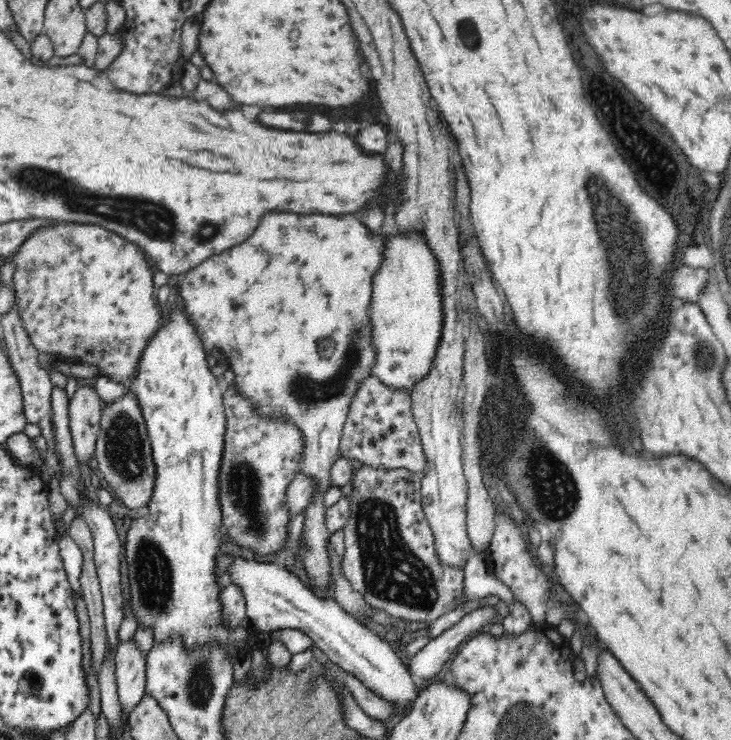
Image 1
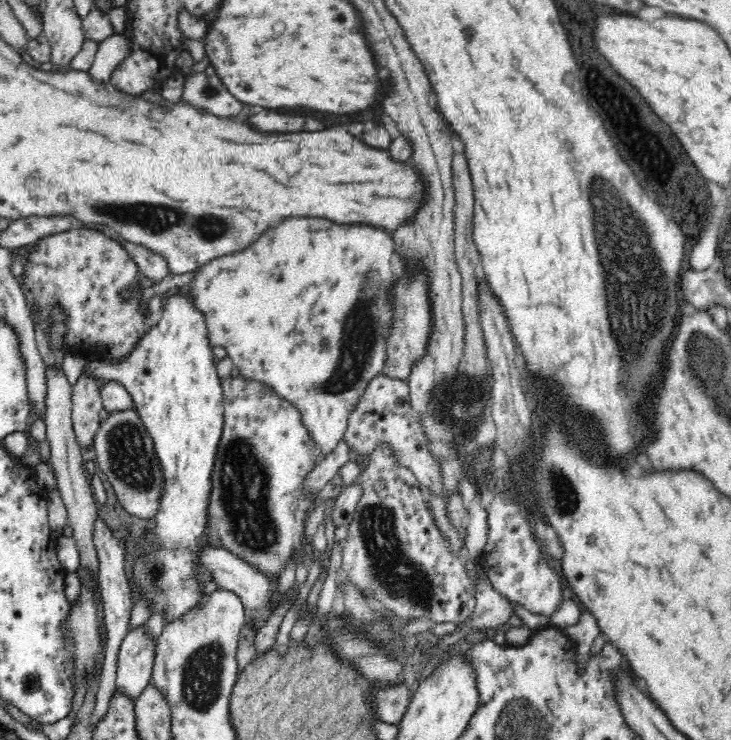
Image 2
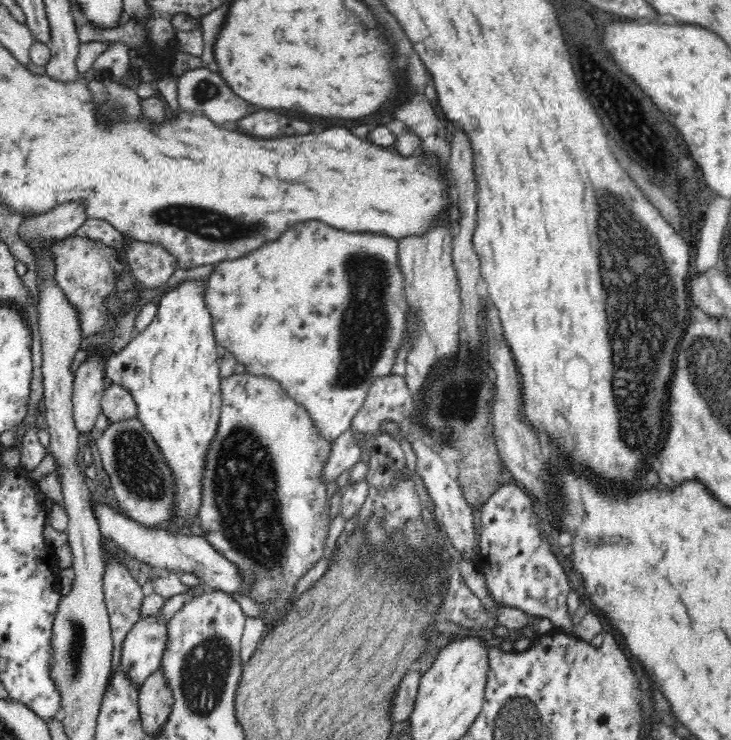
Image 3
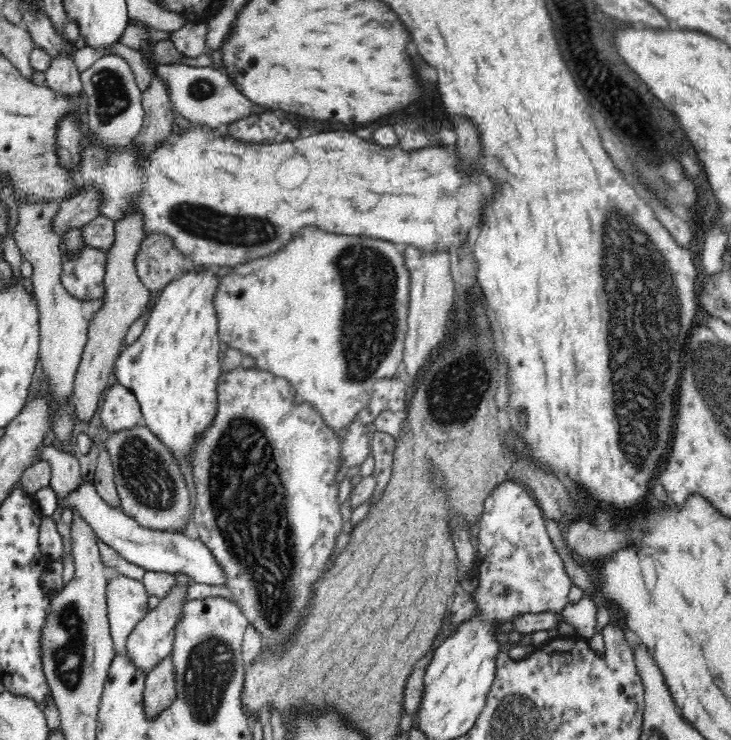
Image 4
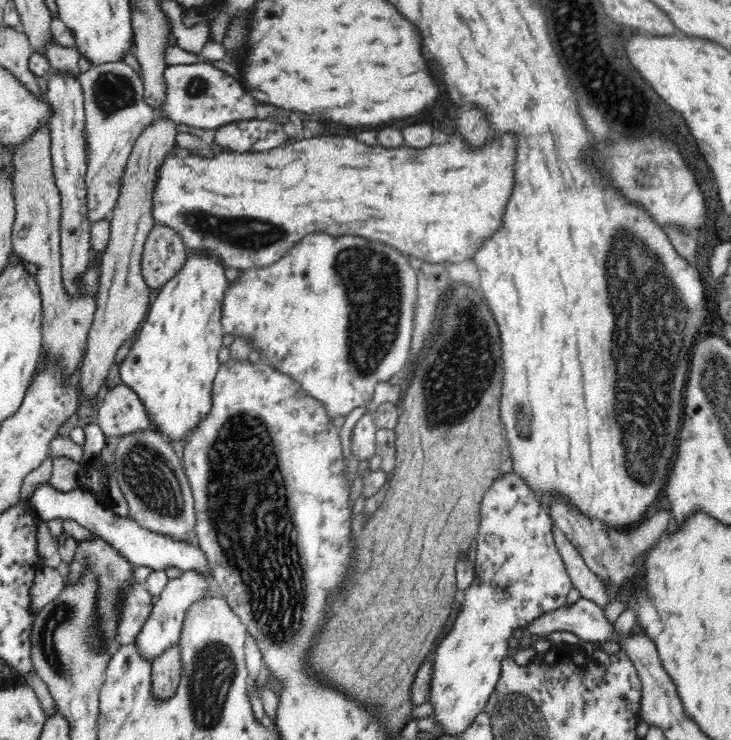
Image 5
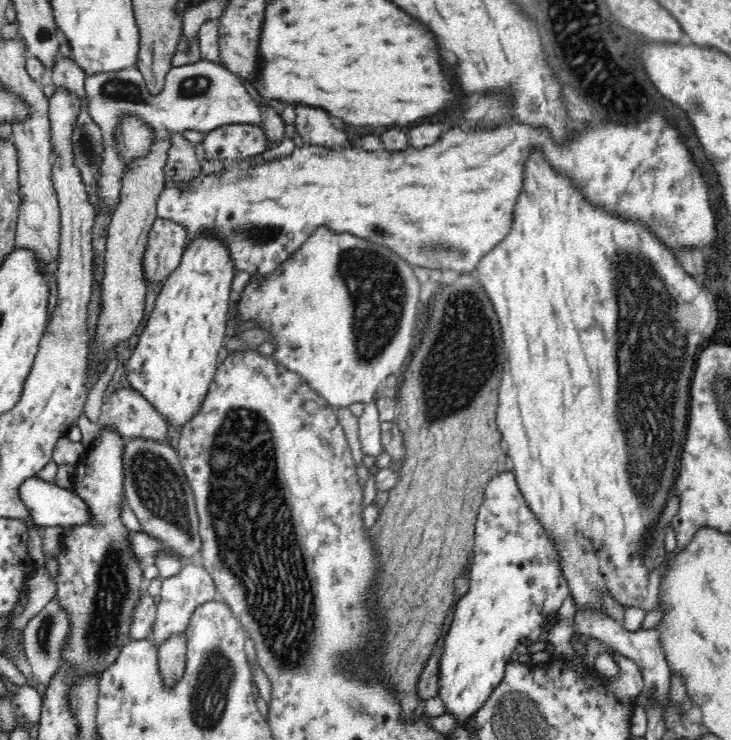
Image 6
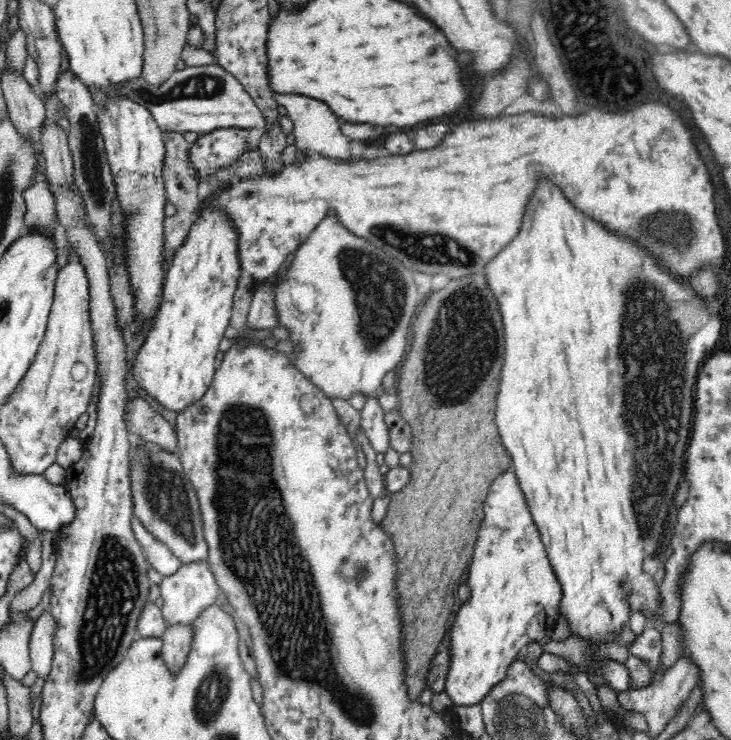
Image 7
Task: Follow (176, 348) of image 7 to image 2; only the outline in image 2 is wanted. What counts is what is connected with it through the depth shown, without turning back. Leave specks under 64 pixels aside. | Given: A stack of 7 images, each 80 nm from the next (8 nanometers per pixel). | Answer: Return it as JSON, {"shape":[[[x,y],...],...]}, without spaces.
{"shape":[[[180,289],[163,303],[152,330],[144,333],[134,350],[121,363],[102,360],[81,362],[82,374],[115,380],[126,388],[152,438],[158,457],[164,488],[158,498],[158,512],[152,516],[154,526],[144,530],[137,538],[137,548],[140,551],[134,553],[132,579],[134,590],[147,605],[150,616],[162,613],[164,627],[183,617],[188,611],[205,605],[209,594],[203,592],[205,583],[197,577],[198,569],[201,568],[199,558],[206,547],[212,543],[216,545],[210,532],[209,498],[213,466],[223,433],[223,391],[221,379],[216,373],[216,360],[206,335],[206,326],[203,314],[192,307],[192,299]]]}

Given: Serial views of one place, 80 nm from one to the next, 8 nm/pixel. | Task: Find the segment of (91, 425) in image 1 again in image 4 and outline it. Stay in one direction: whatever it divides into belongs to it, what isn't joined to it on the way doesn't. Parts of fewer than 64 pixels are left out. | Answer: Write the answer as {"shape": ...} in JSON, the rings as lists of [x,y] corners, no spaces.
{"shape":[[[130,213],[115,224],[115,241],[112,248],[107,250],[108,268],[104,282],[106,296],[103,297],[103,307],[96,311],[94,320],[89,323],[87,343],[75,374],[71,403],[78,422],[88,423],[96,414],[98,402],[103,398],[104,390],[108,386],[114,360],[124,348],[122,339],[131,324],[146,310],[152,297],[152,292],[144,287],[135,268],[136,252],[144,237],[142,217],[136,213]]]}

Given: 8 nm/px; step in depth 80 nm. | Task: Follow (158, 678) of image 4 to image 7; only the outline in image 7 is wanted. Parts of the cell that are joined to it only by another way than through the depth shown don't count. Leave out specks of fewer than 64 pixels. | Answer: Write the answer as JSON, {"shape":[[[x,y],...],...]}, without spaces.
{"shape":[[[192,624],[168,627],[160,637],[162,641],[161,656],[172,673],[180,672],[185,665],[192,644]]]}

